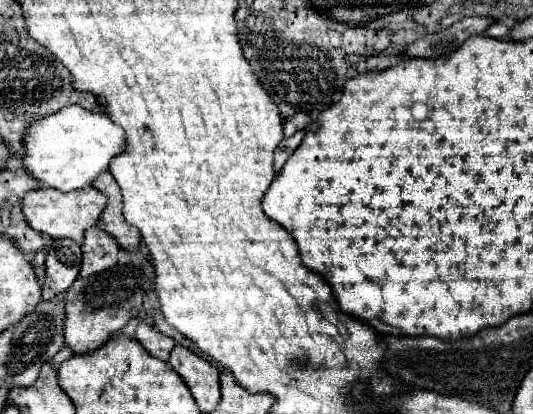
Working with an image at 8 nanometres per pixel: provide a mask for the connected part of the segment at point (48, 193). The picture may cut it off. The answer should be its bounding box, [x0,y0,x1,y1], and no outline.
[23,187,107,245]

